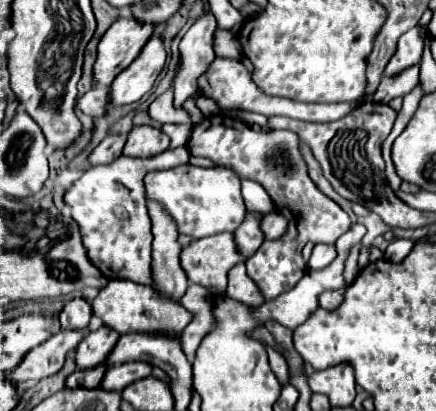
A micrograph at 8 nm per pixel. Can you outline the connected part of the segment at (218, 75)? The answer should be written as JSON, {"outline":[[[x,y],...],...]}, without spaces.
{"outline":[[[216,58],[212,62],[208,74],[200,78],[200,92],[220,104],[224,112],[236,112],[236,110],[250,110],[250,112],[260,112],[266,116],[288,116],[296,120],[306,120],[306,122],[332,122],[348,116],[354,112],[360,102],[336,102],[336,104],[306,104],[306,102],[296,102],[296,100],[284,100],[284,98],[268,98],[250,78],[250,72],[242,62],[230,60],[230,58]]]}

